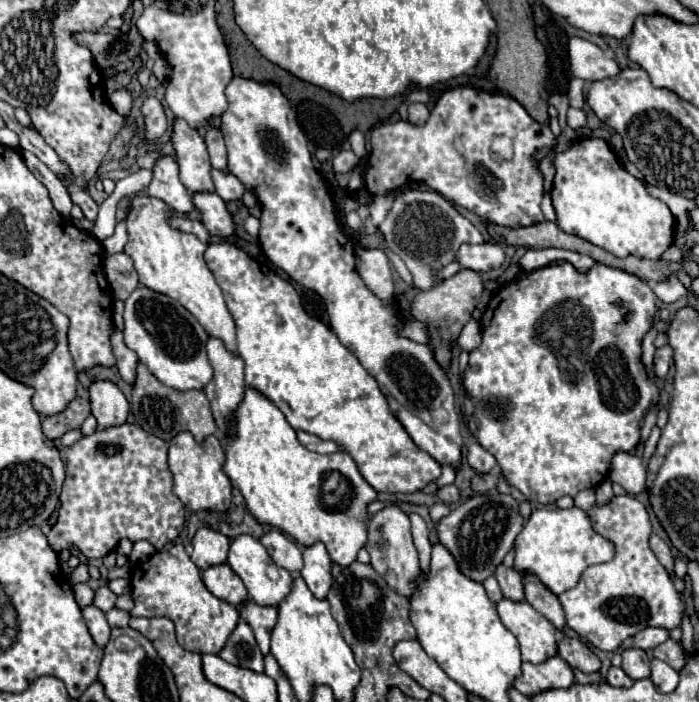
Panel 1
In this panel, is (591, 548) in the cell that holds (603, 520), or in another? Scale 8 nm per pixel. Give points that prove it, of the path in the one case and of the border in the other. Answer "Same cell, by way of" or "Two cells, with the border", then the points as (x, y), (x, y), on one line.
Two cells, with the border (576, 585), (588, 566), (610, 562), (615, 556), (614, 543), (608, 540), (608, 538), (604, 538), (599, 532), (596, 532), (588, 511)

